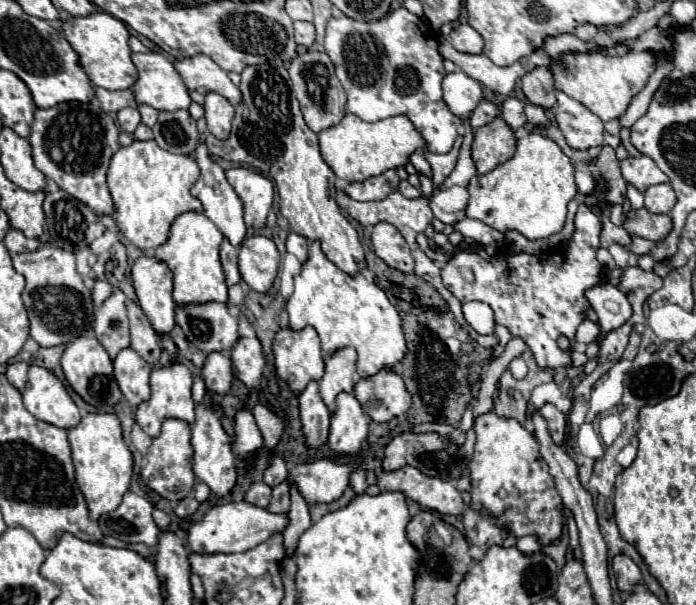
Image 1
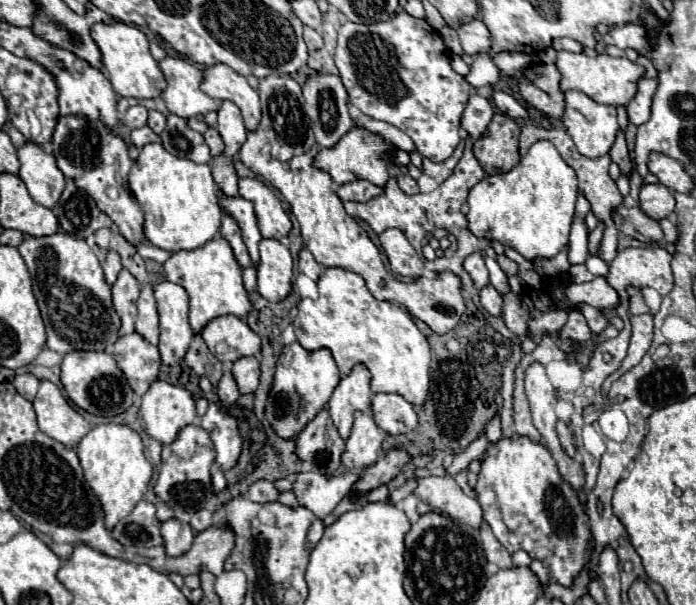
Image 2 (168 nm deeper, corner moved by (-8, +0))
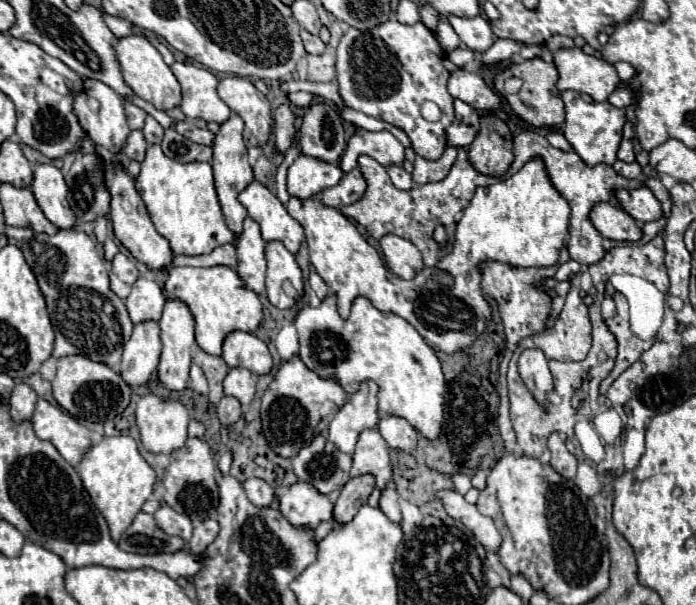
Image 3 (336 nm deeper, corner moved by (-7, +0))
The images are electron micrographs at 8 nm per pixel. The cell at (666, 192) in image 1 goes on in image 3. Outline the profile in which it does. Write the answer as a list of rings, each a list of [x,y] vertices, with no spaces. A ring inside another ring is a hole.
[[[638,187],[634,191],[616,191],[616,203],[640,223],[656,221],[662,217],[662,205],[648,187]]]

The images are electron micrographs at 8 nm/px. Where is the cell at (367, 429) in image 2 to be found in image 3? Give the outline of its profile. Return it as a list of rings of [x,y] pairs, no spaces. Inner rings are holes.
[[[366,429],[360,433],[356,443],[356,453],[352,455],[350,475],[358,477],[364,473],[372,473],[376,477],[376,487],[382,491],[392,479],[388,443],[378,433],[378,429]]]

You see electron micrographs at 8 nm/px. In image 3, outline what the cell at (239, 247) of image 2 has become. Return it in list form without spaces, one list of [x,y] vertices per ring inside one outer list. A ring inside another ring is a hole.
[[[232,113],[222,125],[220,125],[220,131],[216,133],[216,139],[214,139],[214,159],[212,159],[212,169],[214,169],[214,185],[216,185],[216,193],[218,193],[218,199],[220,199],[220,207],[222,207],[222,213],[224,213],[224,219],[226,219],[226,225],[228,229],[238,237],[242,235],[242,221],[244,217],[248,215],[248,211],[244,209],[244,205],[236,199],[238,193],[254,179],[252,175],[252,167],[248,163],[248,157],[246,157],[246,145],[242,141],[242,129],[244,129],[244,121]]]

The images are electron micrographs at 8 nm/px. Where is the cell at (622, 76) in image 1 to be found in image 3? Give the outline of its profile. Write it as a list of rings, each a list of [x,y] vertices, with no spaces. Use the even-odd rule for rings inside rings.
[[[580,47],[560,49],[554,53],[558,69],[558,91],[574,89],[590,95],[596,101],[606,101],[622,83],[612,63],[586,55]]]

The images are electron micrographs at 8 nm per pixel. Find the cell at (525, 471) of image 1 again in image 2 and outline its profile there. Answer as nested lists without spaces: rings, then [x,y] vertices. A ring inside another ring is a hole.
[[[513,437],[513,439],[501,439],[499,443],[491,445],[487,449],[487,459],[481,465],[479,481],[477,481],[477,501],[483,509],[483,517],[489,523],[493,535],[497,541],[509,551],[515,553],[519,549],[527,551],[531,559],[541,561],[547,569],[553,581],[557,581],[563,587],[571,587],[575,583],[575,577],[581,573],[581,569],[587,567],[589,555],[595,547],[593,533],[589,529],[589,515],[579,499],[579,493],[565,483],[557,471],[557,465],[551,457],[551,453],[541,445],[527,437]]]

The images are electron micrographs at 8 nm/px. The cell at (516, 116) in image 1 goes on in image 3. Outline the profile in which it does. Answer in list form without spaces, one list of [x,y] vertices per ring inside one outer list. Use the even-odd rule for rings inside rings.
[[[464,69],[450,73],[448,91],[454,99],[460,99],[476,109],[498,111],[502,107],[500,95],[494,89],[490,89],[478,73],[468,73]]]

